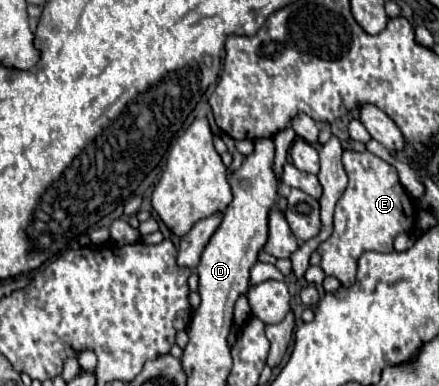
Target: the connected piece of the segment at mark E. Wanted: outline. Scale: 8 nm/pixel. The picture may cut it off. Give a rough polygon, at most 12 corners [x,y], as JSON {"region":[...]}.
{"region":[[344,150],[348,186],[324,274],[354,284],[366,250],[392,252],[416,214],[394,166]]}

